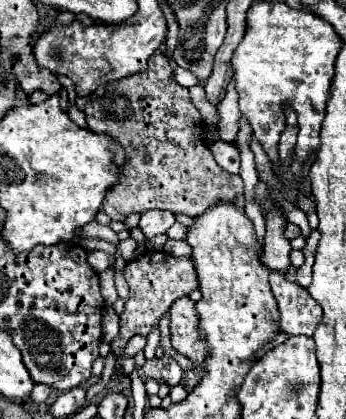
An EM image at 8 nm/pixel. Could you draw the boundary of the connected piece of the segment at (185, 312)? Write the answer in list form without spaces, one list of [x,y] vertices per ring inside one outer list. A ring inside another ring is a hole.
[[[184,296],[172,304],[170,332],[172,332],[172,346],[180,354],[188,356],[194,364],[204,362],[204,344],[200,344],[196,302],[192,302],[188,296]]]

